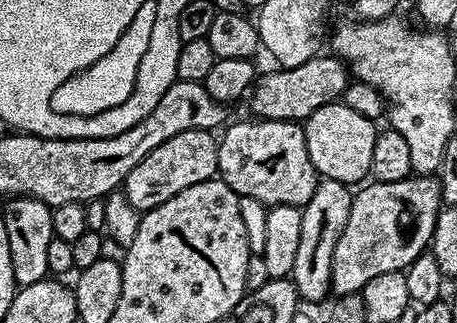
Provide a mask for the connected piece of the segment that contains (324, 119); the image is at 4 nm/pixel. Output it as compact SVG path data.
M338 101L324 103L315 109L315 113L304 120L303 126L307 153L318 176L357 185L369 175L371 156L379 134L378 124L374 120L363 117L363 113L355 113L355 109L351 109L344 101Z

